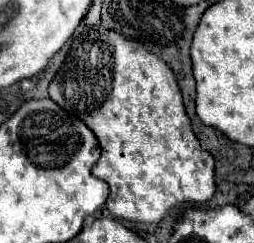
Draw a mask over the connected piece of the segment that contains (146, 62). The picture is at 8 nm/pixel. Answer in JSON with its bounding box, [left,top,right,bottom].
[48,30,216,224]

